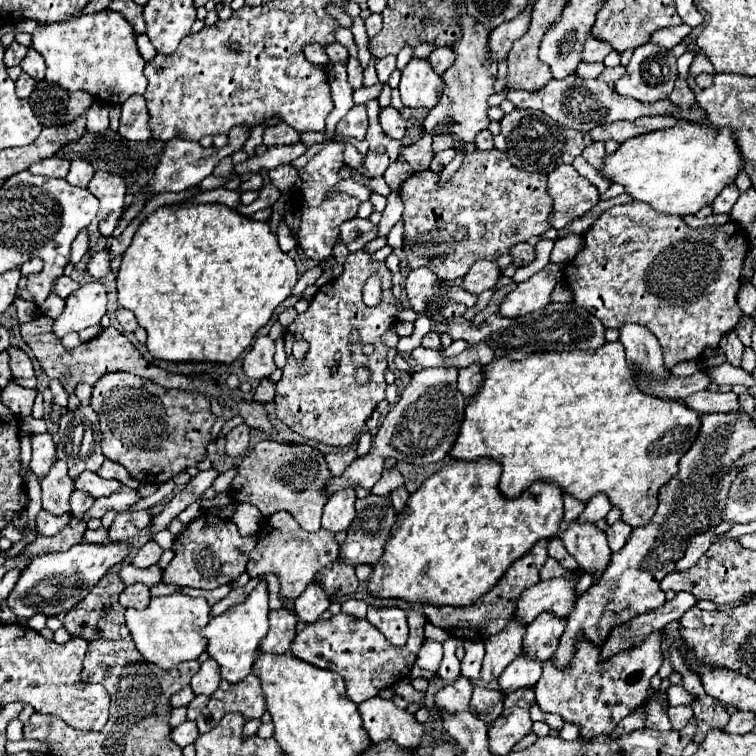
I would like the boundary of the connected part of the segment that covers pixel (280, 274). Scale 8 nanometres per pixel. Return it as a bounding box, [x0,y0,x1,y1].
[116,204,298,366]

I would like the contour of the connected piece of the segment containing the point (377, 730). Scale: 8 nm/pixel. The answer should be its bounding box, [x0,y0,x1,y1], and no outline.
[360,698,424,748]

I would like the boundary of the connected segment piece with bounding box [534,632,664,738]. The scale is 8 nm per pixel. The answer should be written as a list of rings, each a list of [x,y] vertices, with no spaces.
[[[654,632],[640,646],[620,652],[608,662],[600,662],[600,646],[594,646],[588,640],[580,640],[578,652],[568,670],[556,670],[550,660],[542,664],[542,676],[534,686],[540,710],[558,714],[564,718],[564,722],[576,724],[582,738],[610,734],[624,716],[632,714],[646,700],[650,678],[660,670],[664,660],[660,640],[662,634]]]

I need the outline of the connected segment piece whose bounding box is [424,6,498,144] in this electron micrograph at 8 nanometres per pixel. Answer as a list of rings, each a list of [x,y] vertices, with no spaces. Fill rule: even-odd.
[[[460,6],[458,10],[460,10],[460,24],[462,24],[464,34],[458,40],[458,44],[454,46],[454,54],[456,54],[454,64],[442,76],[442,80],[446,84],[444,86],[444,98],[446,100],[440,100],[440,104],[430,110],[430,114],[424,120],[424,132],[428,132],[428,134],[450,134],[456,142],[474,144],[476,134],[480,130],[486,130],[490,124],[488,98],[494,94],[498,64],[494,60],[486,58],[490,30],[484,28],[482,24],[478,24],[472,16],[468,16],[464,6]],[[446,122],[452,122],[452,126],[444,132],[438,132],[438,126],[446,124]]]

